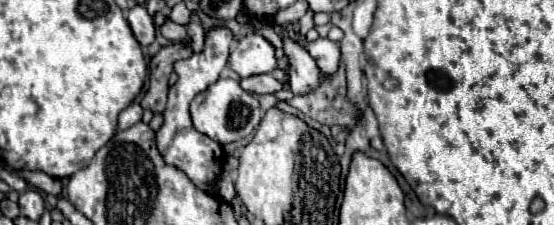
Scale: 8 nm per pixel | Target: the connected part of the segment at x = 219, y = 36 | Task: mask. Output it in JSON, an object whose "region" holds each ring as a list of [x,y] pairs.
{"region":[[[226,26],[210,28],[204,36],[204,50],[194,52],[190,58],[178,60],[174,64],[174,72],[178,74],[178,82],[170,88],[168,106],[164,112],[164,124],[156,132],[156,142],[158,142],[158,150],[160,150],[162,158],[168,164],[174,164],[176,168],[184,170],[190,176],[190,180],[196,186],[200,186],[202,190],[208,190],[208,184],[218,182],[218,176],[220,176],[222,164],[224,164],[224,150],[218,142],[214,142],[206,134],[198,132],[196,128],[192,128],[188,106],[196,94],[200,94],[202,90],[206,90],[210,84],[214,84],[220,78],[220,72],[228,62],[232,42],[234,42],[234,36]]]}

